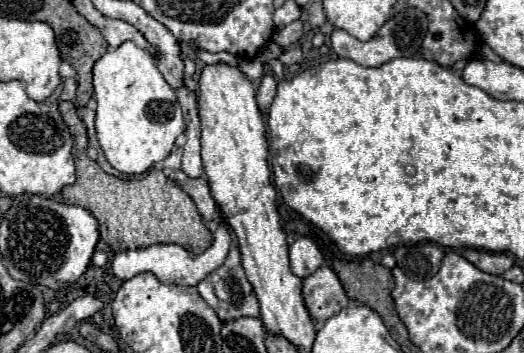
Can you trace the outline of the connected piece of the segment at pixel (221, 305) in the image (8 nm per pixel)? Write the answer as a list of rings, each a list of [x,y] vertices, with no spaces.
[[[232,245],[224,265],[198,283],[198,293],[222,321],[236,317],[260,317],[260,305],[244,275],[236,245]]]

